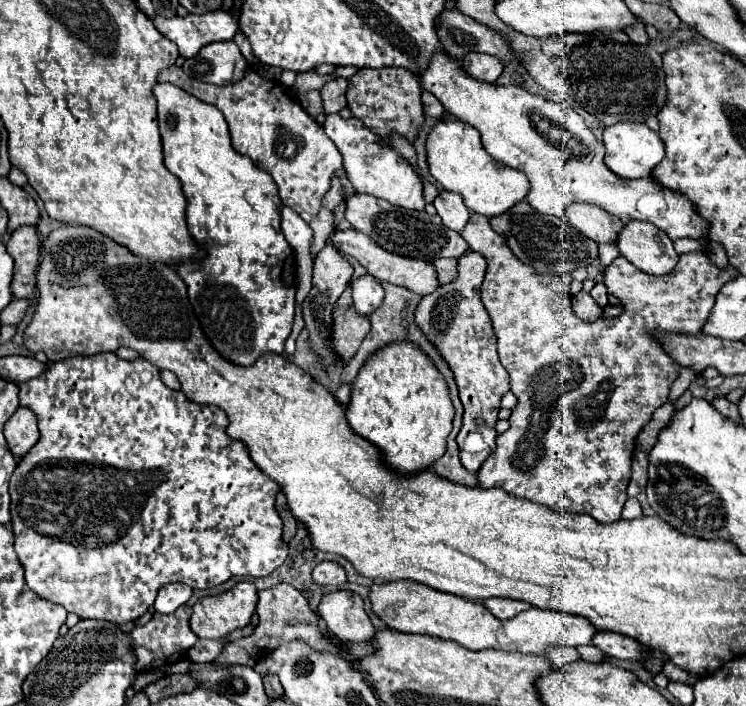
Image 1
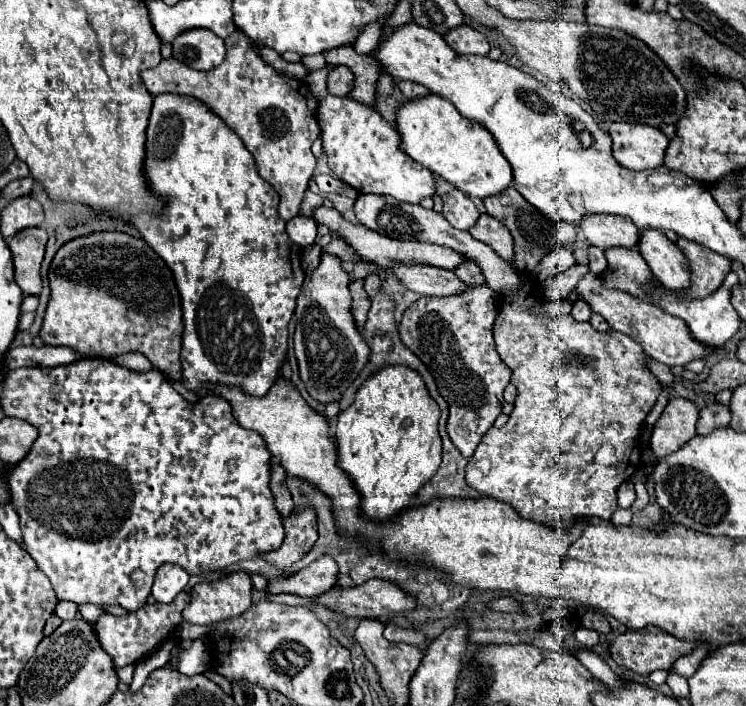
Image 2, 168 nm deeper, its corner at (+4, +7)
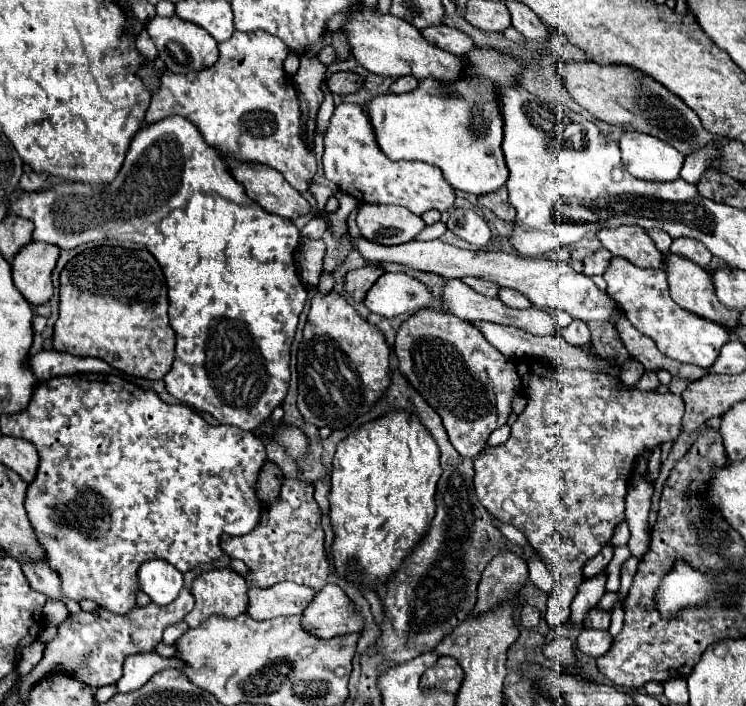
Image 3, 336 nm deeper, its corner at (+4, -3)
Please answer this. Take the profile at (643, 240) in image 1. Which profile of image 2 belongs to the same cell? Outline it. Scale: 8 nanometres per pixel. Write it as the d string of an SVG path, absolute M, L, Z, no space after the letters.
M647 229L639 241L639 251L653 275L671 291L691 287L691 267L681 249L661 231Z

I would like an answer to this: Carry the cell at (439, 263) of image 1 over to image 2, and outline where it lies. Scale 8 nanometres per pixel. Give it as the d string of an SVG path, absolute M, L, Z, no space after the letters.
M463 261L463 265L459 265L459 269L455 269L455 275L461 281L465 281L467 285L483 285L485 283L485 277L475 261Z

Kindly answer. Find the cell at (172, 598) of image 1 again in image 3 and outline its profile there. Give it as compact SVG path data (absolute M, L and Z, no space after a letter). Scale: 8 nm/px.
M153 559L149 563L143 563L139 569L139 581L143 587L143 593L151 597L157 605L169 605L175 597L179 597L183 589L183 575L171 567L171 563Z

